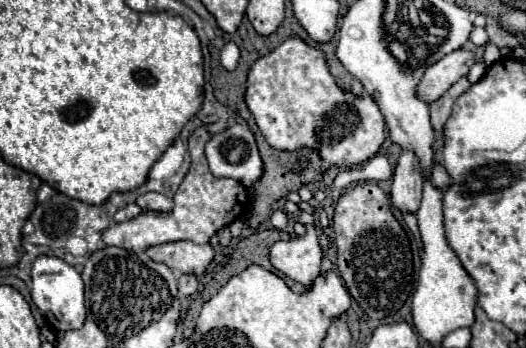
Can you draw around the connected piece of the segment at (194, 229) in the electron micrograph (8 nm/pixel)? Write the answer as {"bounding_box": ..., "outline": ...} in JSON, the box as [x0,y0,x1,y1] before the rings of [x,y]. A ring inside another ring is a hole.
{"bounding_box":[103,127,247,253],"outline":[[[197,127],[189,135],[189,155],[191,155],[191,167],[185,179],[181,181],[177,193],[175,193],[175,207],[169,213],[157,213],[157,211],[143,211],[137,217],[125,221],[125,223],[113,223],[103,231],[103,243],[115,245],[133,253],[143,253],[147,247],[169,243],[169,241],[181,241],[189,239],[193,243],[209,243],[209,239],[221,229],[231,225],[237,217],[241,217],[247,211],[247,191],[245,187],[235,179],[215,177],[209,171],[207,157],[205,157],[205,143],[209,141],[209,133],[205,127]]]}

